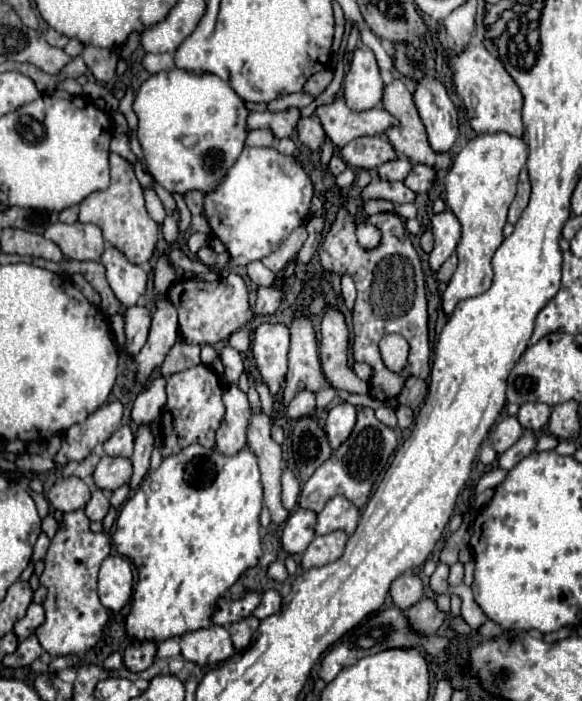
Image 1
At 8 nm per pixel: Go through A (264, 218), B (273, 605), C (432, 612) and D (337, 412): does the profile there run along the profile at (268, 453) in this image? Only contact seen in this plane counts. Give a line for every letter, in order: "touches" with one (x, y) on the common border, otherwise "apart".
A: apart
B: apart
C: apart
D: apart

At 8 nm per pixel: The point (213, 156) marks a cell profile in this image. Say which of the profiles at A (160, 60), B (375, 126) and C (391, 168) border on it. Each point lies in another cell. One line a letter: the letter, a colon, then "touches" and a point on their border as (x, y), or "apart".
A: touches (162, 70)
B: apart
C: apart

